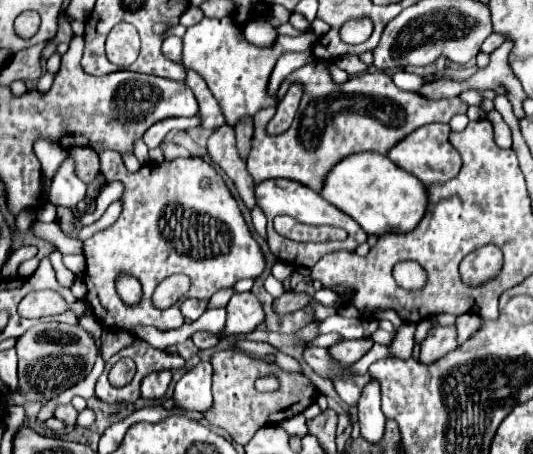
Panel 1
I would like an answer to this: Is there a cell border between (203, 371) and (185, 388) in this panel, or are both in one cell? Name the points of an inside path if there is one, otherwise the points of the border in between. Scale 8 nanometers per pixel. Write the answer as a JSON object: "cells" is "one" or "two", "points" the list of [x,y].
{"cells":"one","points":[[196,385]]}

